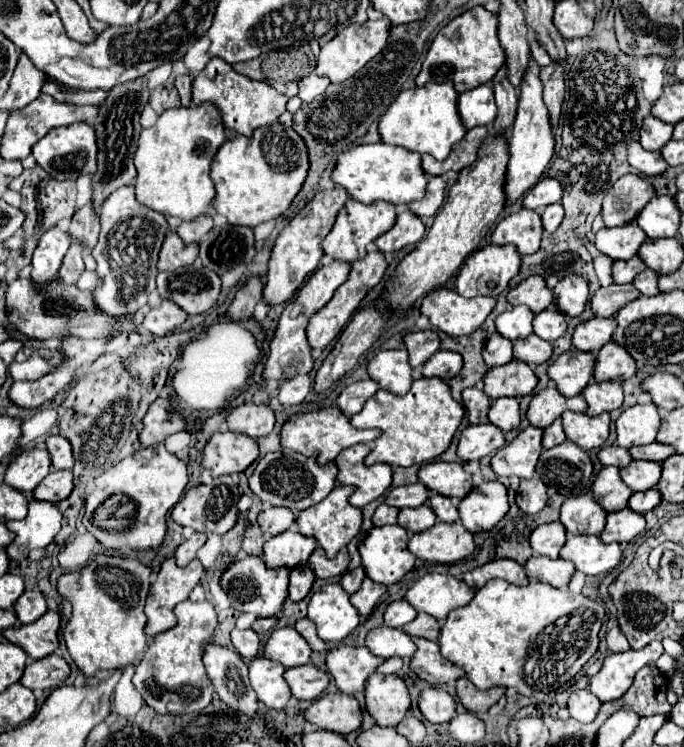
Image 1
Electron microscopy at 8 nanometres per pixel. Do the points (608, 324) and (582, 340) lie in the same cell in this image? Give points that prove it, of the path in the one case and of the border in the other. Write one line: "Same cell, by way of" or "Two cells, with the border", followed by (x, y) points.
Same cell, by way of (592, 342)

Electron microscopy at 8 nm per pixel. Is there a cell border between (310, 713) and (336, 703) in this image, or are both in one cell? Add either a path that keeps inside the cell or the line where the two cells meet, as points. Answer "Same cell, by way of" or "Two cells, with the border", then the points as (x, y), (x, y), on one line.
Same cell, by way of (331, 717)

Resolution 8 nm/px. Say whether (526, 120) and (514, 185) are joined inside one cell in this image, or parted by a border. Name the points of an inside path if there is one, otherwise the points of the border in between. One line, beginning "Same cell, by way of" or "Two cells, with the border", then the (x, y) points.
Same cell, by way of (519, 153)

